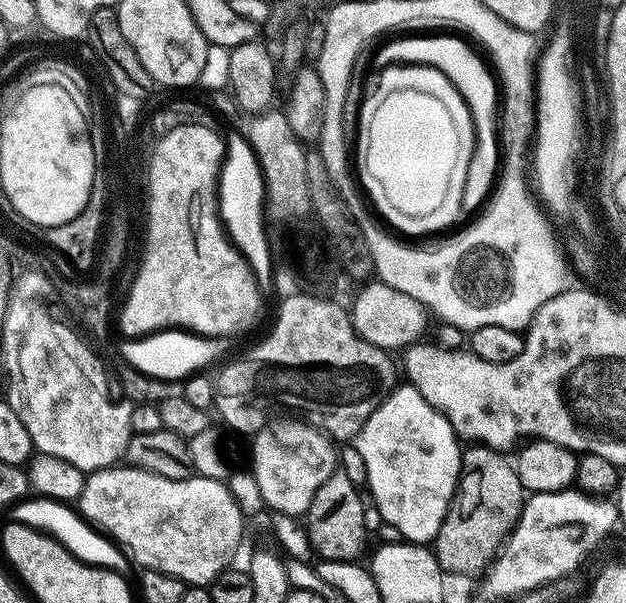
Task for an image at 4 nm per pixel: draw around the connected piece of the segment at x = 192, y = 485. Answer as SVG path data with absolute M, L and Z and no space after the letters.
M121 468L97 469L88 474L75 505L86 521L124 550L134 566L141 565L142 570L150 569L177 577L189 587L208 587L223 570L234 564L233 556L241 545L247 521L225 481L200 475L176 481L146 469Z

